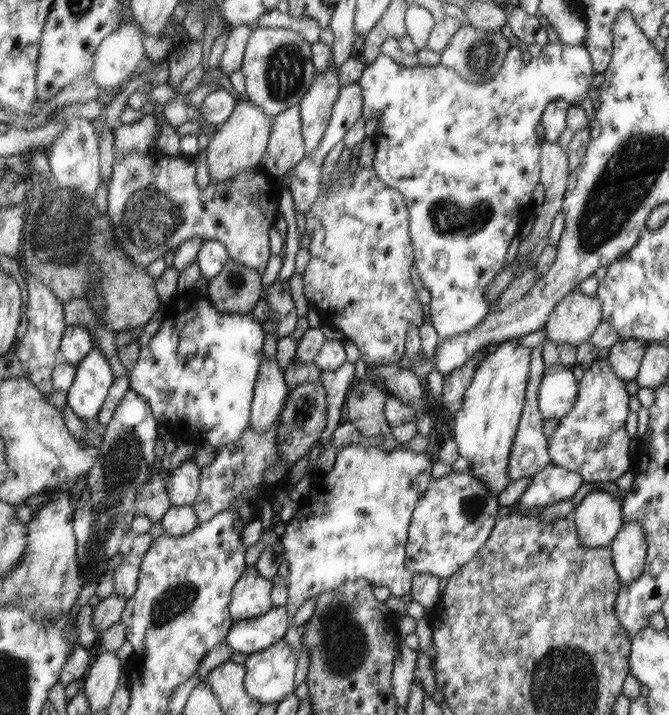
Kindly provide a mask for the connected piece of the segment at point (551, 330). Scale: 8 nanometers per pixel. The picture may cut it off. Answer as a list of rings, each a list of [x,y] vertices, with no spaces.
[[[576,288],[562,298],[560,304],[550,313],[546,322],[546,338],[558,345],[578,346],[590,340],[602,322],[602,311],[598,295],[586,295]]]

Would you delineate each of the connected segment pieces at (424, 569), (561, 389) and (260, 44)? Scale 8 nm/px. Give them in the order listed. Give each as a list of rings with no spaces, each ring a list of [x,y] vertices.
[[[451,470],[444,477],[434,479],[430,488],[426,489],[411,517],[408,529],[406,548],[406,566],[414,574],[433,574],[439,576],[444,582],[451,575],[460,572],[462,568],[480,552],[485,542],[489,540],[498,520],[498,496],[492,495],[490,489],[484,485],[484,481],[476,479],[472,472],[459,472]]]
[[[564,364],[547,366],[538,390],[540,413],[546,422],[556,421],[566,417],[573,410],[576,394],[579,394],[579,384],[570,368]]]
[[[254,26],[243,59],[240,70],[245,76],[244,97],[256,106],[261,106],[272,118],[294,104],[299,105],[302,97],[309,92],[314,78],[317,78],[312,45],[294,30]]]

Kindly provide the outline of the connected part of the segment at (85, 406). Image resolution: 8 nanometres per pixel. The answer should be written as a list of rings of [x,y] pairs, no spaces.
[[[92,347],[75,370],[73,384],[66,392],[68,406],[80,419],[92,420],[98,417],[116,377],[98,347]]]

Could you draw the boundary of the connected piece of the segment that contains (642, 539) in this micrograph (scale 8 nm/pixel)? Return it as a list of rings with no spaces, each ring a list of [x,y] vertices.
[[[624,523],[609,546],[621,582],[630,584],[642,574],[648,548],[646,532],[641,523]]]

